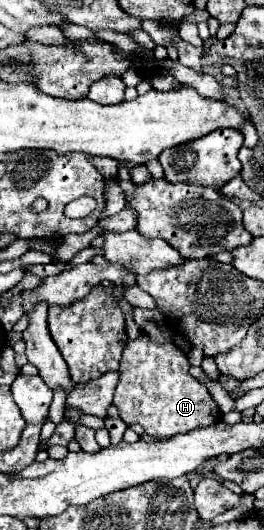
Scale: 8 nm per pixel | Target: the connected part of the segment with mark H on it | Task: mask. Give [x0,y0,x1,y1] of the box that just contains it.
[113,336,219,440]

